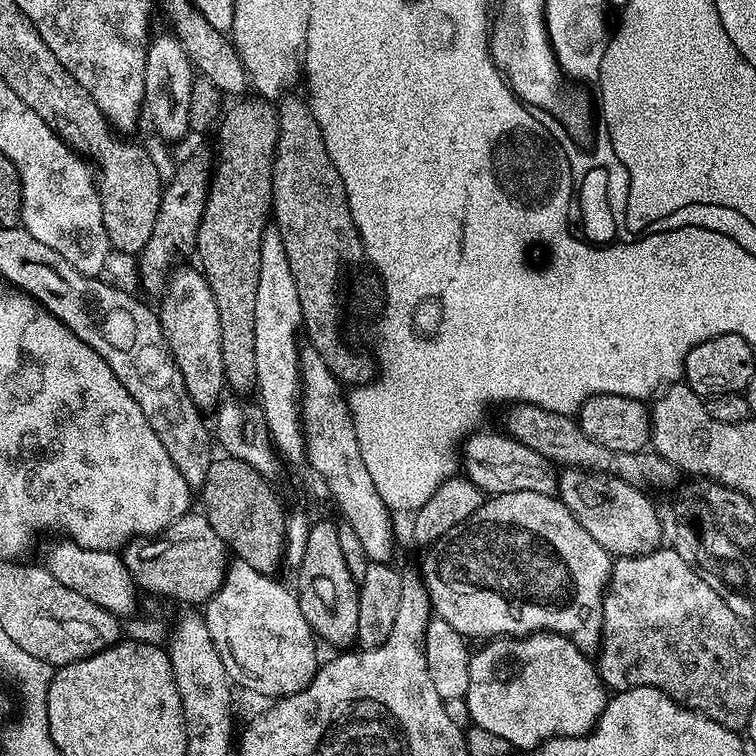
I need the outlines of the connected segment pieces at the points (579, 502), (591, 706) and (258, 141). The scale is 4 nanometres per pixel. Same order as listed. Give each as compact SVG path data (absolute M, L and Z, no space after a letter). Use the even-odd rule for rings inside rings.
M564 468L558 476L558 498L578 518L582 530L607 550L609 556L641 556L661 547L664 535L660 525L661 513L648 501L644 488L635 488L622 478L581 468Z
M534 632L519 638L492 638L485 648L475 649L470 662L468 719L475 727L506 738L513 749L536 748L555 736L585 736L598 722L610 696L595 663L566 637L553 632Z
M240 98L235 101L236 104L227 109L223 113L222 119L219 121L220 128L220 149L216 152L216 160L214 158L214 171L211 173L211 184L208 187L208 201L205 204L205 213L202 214L201 225L198 226L195 255L200 255L199 263L202 265L202 271L208 277L208 285L216 299L218 306L218 322L222 330L222 366L224 367L224 382L229 389L232 388L233 393L248 394L244 392L252 392L256 386L256 367L254 366L254 294L258 294L258 270L260 269L260 247L262 246L262 234L264 229L269 227L270 213L272 212L272 163L276 158L276 143L278 142L278 134L280 127L278 126L278 108L273 101L263 98L255 98L256 100L244 100L248 98Z

